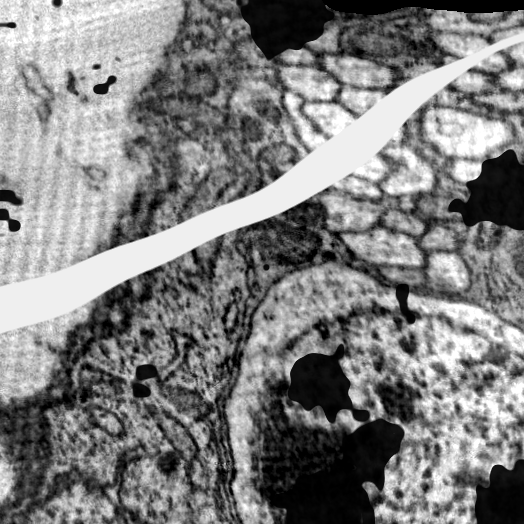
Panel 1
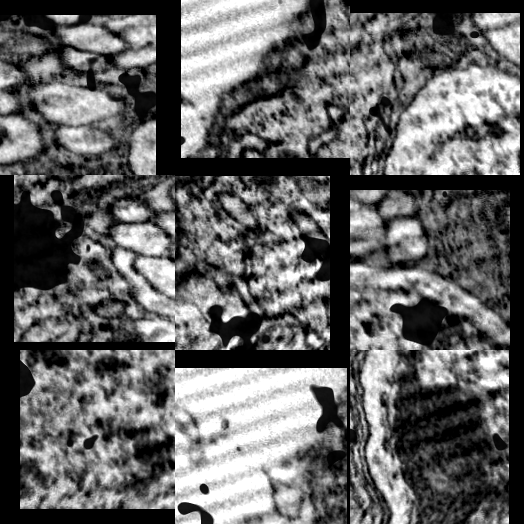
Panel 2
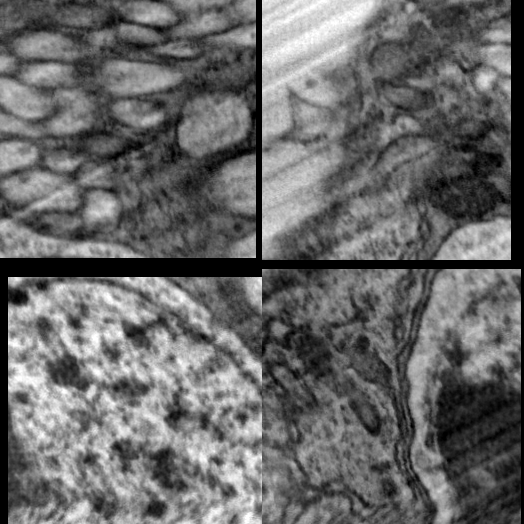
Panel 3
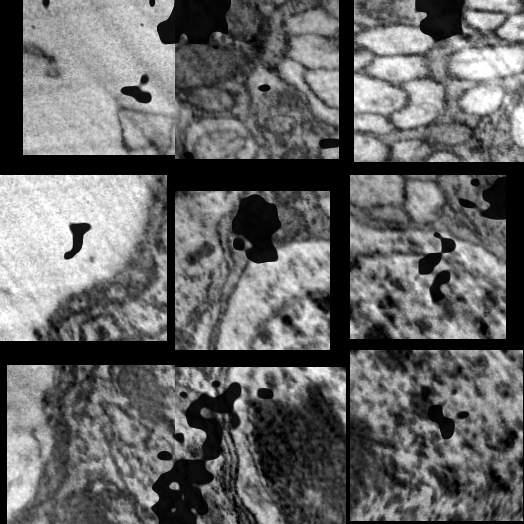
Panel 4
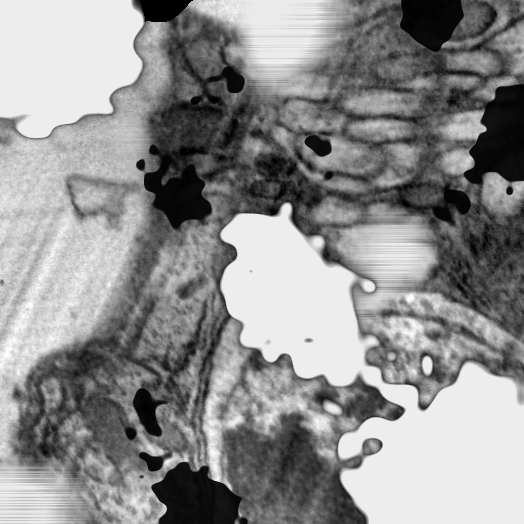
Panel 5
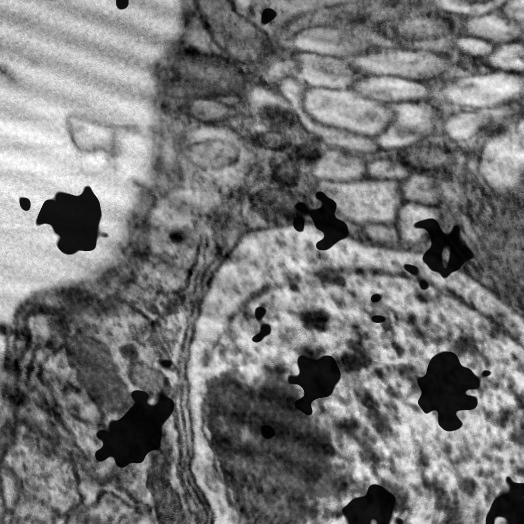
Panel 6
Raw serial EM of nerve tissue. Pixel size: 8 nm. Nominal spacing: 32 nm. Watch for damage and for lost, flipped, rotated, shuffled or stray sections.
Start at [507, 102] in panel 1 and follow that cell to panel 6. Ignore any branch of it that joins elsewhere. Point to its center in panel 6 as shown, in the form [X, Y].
[514, 56]

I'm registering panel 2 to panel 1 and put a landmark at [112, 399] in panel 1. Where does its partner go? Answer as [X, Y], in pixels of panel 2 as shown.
[238, 182]

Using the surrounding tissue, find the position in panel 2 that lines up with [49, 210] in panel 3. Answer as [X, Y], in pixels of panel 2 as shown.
[357, 238]

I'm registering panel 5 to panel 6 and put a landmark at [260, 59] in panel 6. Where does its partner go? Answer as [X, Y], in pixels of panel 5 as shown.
[254, 109]

